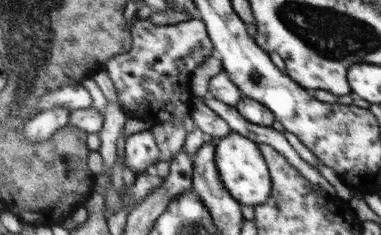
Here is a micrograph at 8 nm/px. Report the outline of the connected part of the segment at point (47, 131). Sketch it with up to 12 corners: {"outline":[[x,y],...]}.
{"outline":[[64,106],[42,110],[23,125],[24,141],[48,140],[68,124]]}

